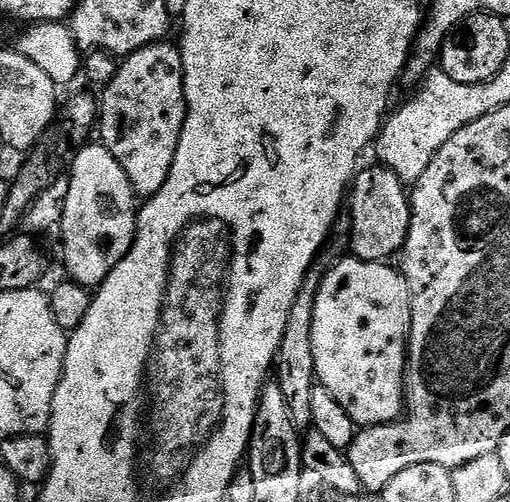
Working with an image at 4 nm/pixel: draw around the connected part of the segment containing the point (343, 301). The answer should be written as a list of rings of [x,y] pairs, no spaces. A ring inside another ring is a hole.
[[[346,254],[325,277],[320,277],[313,298],[313,371],[320,387],[327,389],[331,398],[335,398],[339,406],[351,414],[353,423],[361,428],[390,423],[402,411],[405,403],[411,306],[405,277],[391,265],[389,262],[361,260],[358,256]]]

